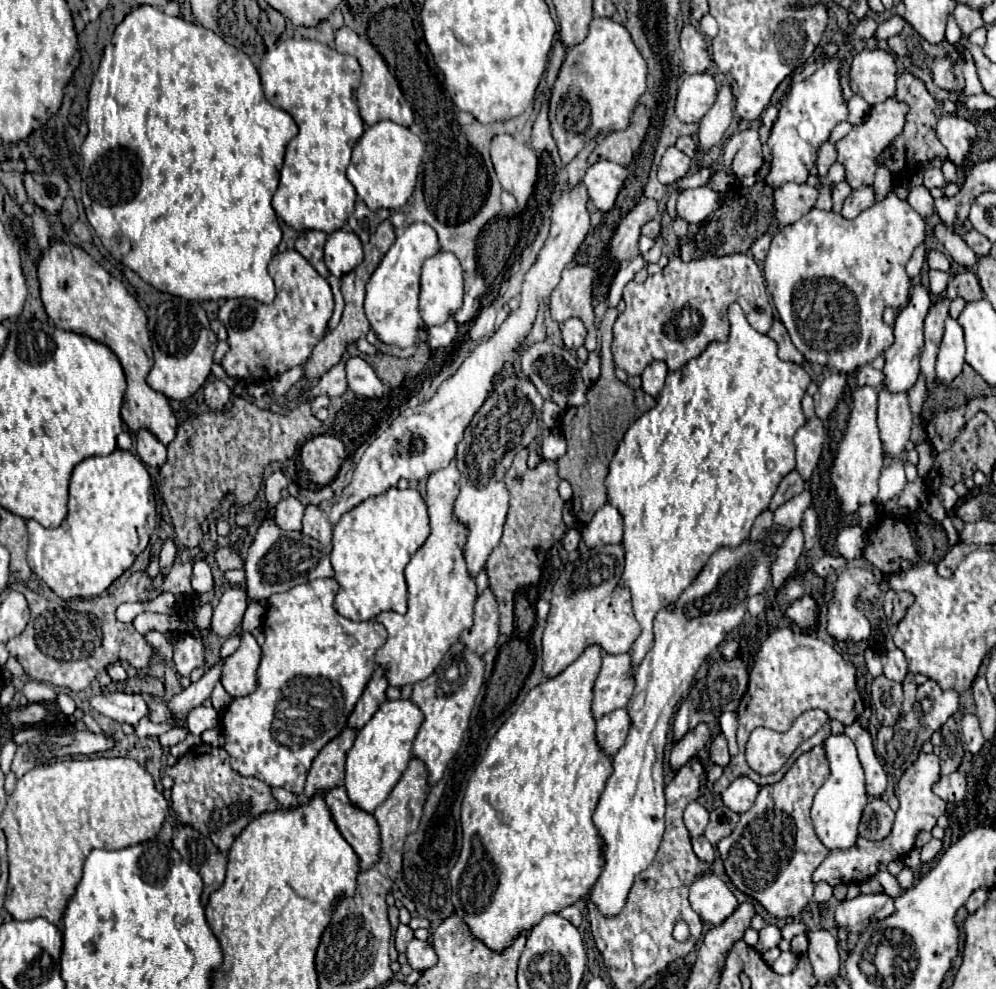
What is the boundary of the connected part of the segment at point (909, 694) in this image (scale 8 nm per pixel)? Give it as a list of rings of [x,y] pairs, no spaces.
[[[909,672],[903,680],[903,692],[905,692],[905,700],[903,700],[903,712],[911,710],[915,704],[915,692],[917,692],[917,684],[913,680],[913,674]]]

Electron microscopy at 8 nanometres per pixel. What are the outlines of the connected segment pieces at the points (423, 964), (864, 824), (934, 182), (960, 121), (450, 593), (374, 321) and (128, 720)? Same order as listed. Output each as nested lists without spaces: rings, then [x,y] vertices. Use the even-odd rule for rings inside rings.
[[[413,938],[409,944],[407,944],[407,950],[405,950],[405,956],[407,956],[407,962],[413,970],[417,972],[423,972],[427,968],[431,968],[435,962],[437,962],[437,956],[435,956],[435,950],[431,948],[429,942],[421,942],[417,938]]]
[[[871,798],[863,810],[859,836],[867,840],[883,840],[891,832],[893,818],[895,812],[889,808],[889,804],[883,798]]]
[[[931,166],[931,168],[927,168],[925,170],[925,182],[923,182],[929,190],[931,188],[941,188],[941,186],[945,186],[945,180],[943,180],[943,172],[941,172],[941,168],[937,168],[937,166]]]
[[[943,112],[941,116],[937,116],[935,132],[937,132],[939,142],[947,148],[949,160],[953,164],[963,164],[969,152],[969,146],[975,138],[975,124],[955,114]]]
[[[449,464],[433,472],[427,480],[427,508],[431,534],[427,542],[415,552],[405,568],[409,610],[405,616],[395,612],[381,612],[375,620],[387,628],[387,642],[377,652],[375,662],[385,670],[389,686],[403,688],[425,680],[435,672],[441,658],[449,652],[459,634],[473,624],[473,604],[477,600],[475,580],[469,578],[463,560],[463,544],[467,528],[453,520],[453,502],[459,494],[457,464]]]
[[[413,222],[397,234],[395,244],[389,248],[389,252],[373,272],[365,288],[365,314],[381,342],[399,348],[417,344],[419,332],[423,330],[423,320],[419,316],[419,310],[415,308],[419,298],[419,278],[423,260],[427,260],[427,256],[435,256],[435,252],[441,252],[437,232],[425,222]]]
[[[103,692],[89,698],[89,704],[95,712],[113,718],[119,724],[137,726],[139,720],[147,714],[147,704],[141,694],[125,694],[125,692]]]

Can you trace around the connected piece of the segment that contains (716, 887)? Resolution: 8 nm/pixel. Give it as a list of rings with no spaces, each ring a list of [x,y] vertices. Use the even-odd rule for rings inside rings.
[[[703,872],[693,880],[689,888],[689,902],[701,920],[713,926],[721,924],[737,908],[733,892],[713,872]]]

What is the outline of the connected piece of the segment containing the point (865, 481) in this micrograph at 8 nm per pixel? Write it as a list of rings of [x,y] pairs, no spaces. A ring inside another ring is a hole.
[[[863,386],[853,392],[853,404],[849,412],[847,430],[843,440],[839,442],[835,464],[831,468],[831,482],[843,512],[855,512],[859,504],[875,500],[877,480],[885,466],[883,462],[885,462],[885,452],[883,452],[883,442],[879,440],[879,428],[877,428],[877,390],[871,386]]]

